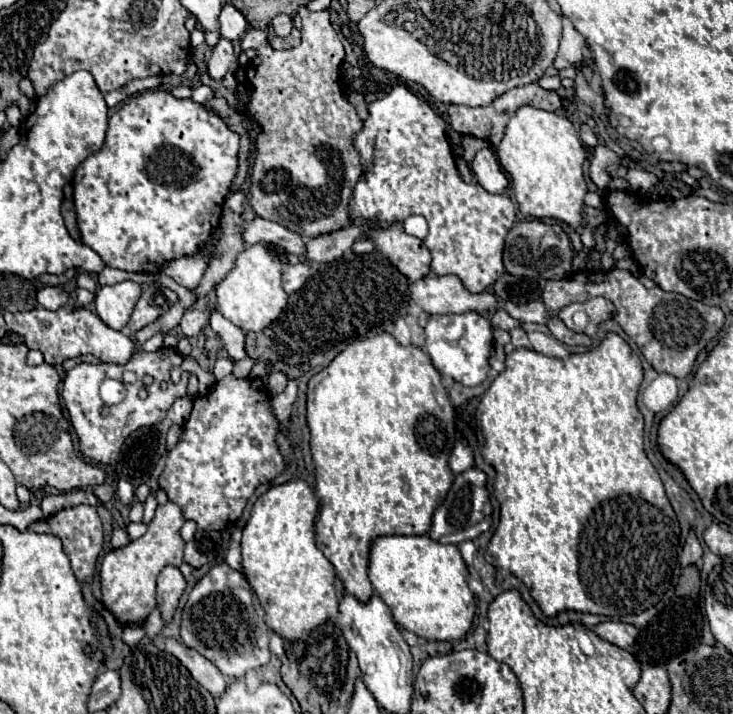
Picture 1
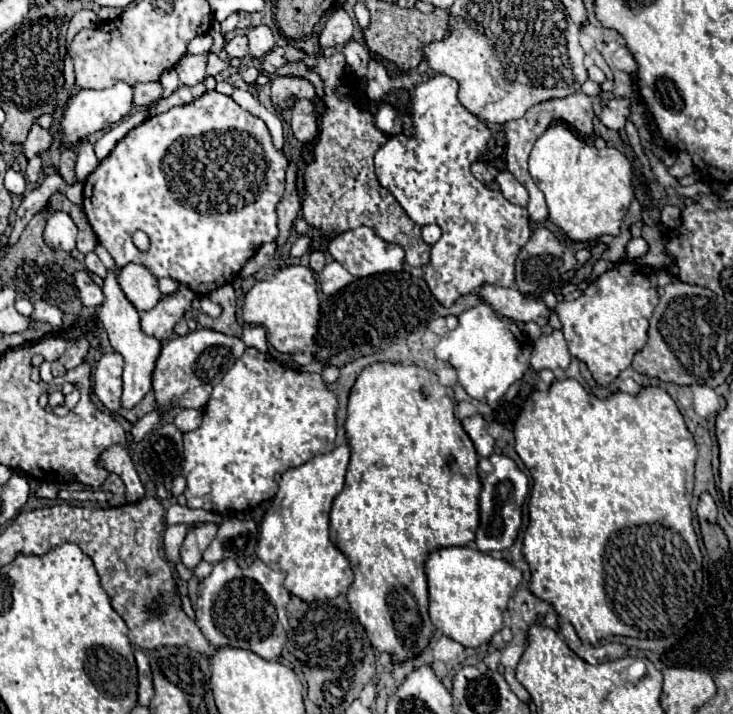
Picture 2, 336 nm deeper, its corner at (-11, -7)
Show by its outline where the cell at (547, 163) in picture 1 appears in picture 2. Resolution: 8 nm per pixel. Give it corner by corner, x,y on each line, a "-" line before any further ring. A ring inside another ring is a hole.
556,122
534,142
528,164
532,180
546,198
550,222
554,222
570,240
588,242
598,240
604,234
620,234
620,222
634,198
632,166
626,156
614,148
598,150
570,132
566,124

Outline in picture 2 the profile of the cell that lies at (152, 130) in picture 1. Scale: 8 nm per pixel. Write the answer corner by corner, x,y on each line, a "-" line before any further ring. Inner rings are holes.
214,90
130,130
86,178
82,208
98,244
110,252
120,268
134,262
148,268
156,278
172,278
198,296
208,296
238,276
254,248
276,240
276,204
284,194
286,166
288,160
272,146
266,124
242,110
230,96
-
136,230
144,230
150,238
152,246
146,254
132,244
130,236

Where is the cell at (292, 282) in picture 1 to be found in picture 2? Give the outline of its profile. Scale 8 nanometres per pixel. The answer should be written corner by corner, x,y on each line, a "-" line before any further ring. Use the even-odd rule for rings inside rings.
328,262
324,266
324,270
318,274
318,284
324,294
338,292
346,284
350,284
352,280
354,280
354,276
340,262

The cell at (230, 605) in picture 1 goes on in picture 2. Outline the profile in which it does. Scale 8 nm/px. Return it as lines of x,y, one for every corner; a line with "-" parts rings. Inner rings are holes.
222,560
220,564
214,564
212,574
204,578
198,588
196,626
202,630
202,634
214,648
244,648
264,660
278,660
286,644
286,630
278,616
286,614
286,602
290,600
290,594
284,590
282,580
282,572
268,568
262,560
254,560
248,568
240,568
236,560

